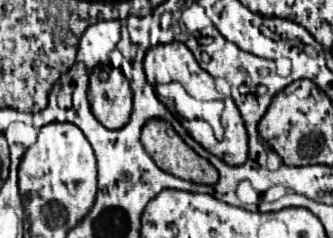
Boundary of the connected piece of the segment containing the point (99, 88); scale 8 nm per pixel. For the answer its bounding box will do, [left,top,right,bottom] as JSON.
[89,68,133,130]

